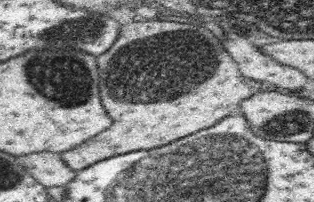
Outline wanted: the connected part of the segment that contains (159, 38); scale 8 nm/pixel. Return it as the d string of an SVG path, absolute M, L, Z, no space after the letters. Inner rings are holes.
M134 20L120 26L114 44L97 56L100 80L106 80L108 86L108 92L104 92L100 98L108 116L112 118L112 126L98 136L92 136L92 140L62 152L64 165L76 172L112 157L157 149L210 128L234 114L242 100L260 91L261 83L246 78L224 46L219 33L212 36L208 30L190 23ZM158 46L164 48L164 52L156 52ZM108 94L112 98L120 98L122 102L116 104L116 100L108 100Z

